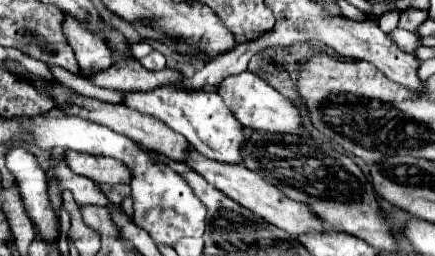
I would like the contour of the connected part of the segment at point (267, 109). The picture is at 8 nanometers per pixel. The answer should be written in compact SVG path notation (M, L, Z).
M250 71L222 79L222 83L218 83L218 95L244 127L270 133L300 133L300 115L296 105Z

